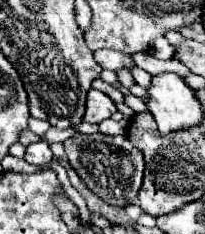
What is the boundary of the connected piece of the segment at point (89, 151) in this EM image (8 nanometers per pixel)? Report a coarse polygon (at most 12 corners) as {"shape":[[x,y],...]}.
{"shape":[[125,135],[63,143],[85,185],[113,207],[137,203],[143,155]]}

